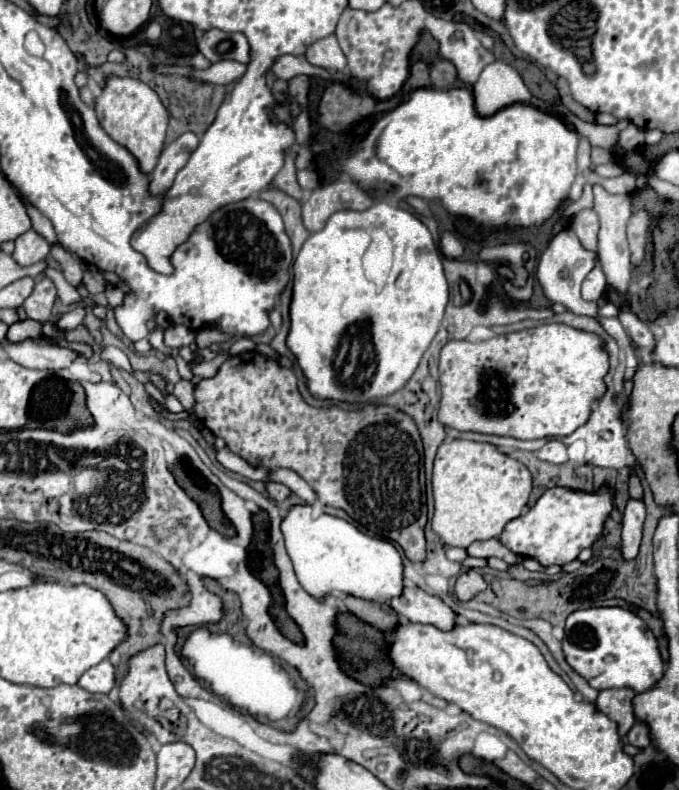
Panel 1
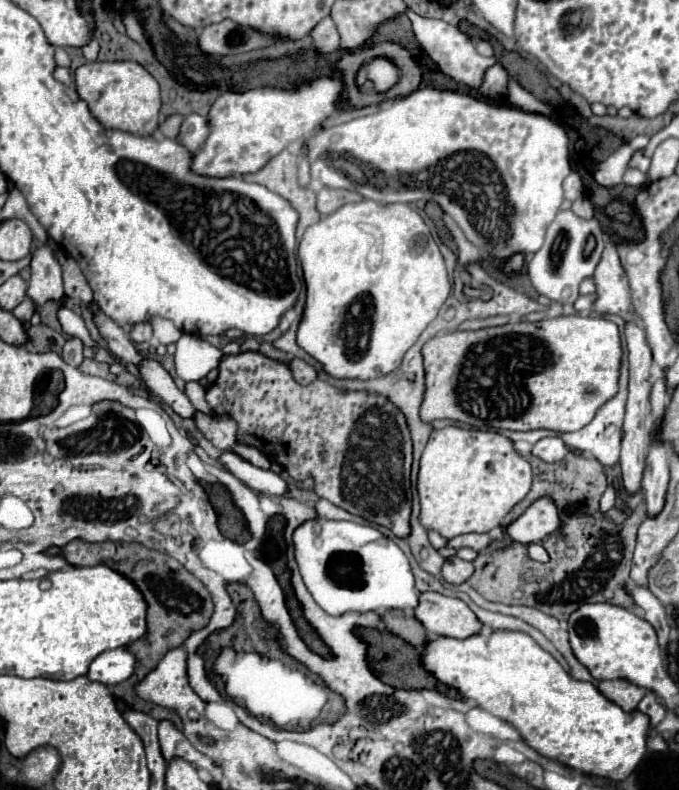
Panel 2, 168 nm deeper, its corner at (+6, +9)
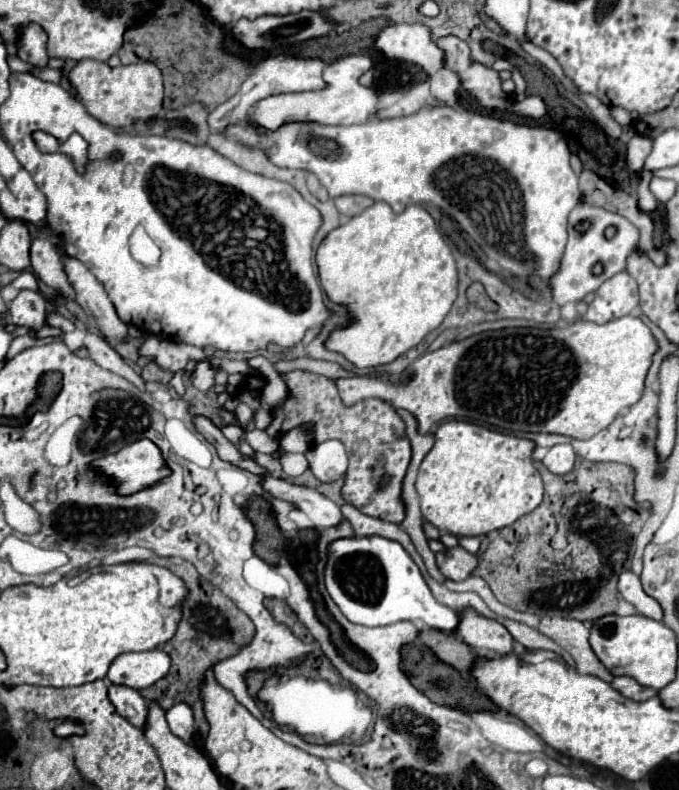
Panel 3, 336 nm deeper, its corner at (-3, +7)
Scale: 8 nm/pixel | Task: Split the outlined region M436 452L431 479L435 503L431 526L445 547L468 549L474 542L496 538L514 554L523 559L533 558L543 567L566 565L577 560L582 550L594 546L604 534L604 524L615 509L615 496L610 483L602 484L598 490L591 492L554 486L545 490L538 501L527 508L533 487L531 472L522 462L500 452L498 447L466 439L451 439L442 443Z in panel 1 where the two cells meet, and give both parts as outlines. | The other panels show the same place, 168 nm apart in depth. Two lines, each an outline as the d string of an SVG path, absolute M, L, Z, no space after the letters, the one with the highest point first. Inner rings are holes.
M466 439L446 440L436 452L431 479L435 503L431 526L445 547L468 549L474 542L498 539L507 522L521 516L526 510L533 479L531 472L522 462L500 452L498 447L492 444Z
M605 483L597 489L586 492L564 486L548 488L521 516L507 522L497 540L514 554L523 559L533 558L543 567L577 560L582 550L592 548L604 534L604 524L615 509L612 484Z

